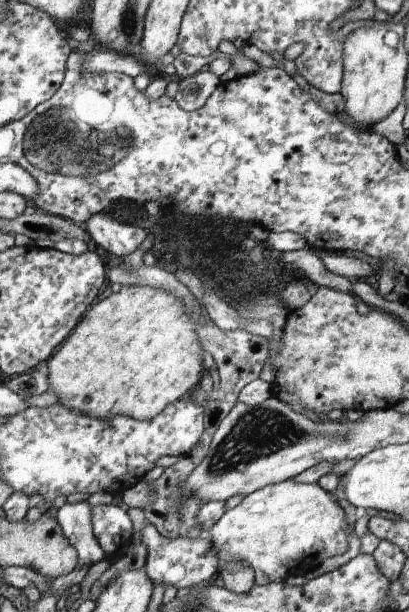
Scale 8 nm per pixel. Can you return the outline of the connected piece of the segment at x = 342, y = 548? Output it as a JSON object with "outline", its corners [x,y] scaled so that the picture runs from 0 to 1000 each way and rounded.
{"outline":[[[704,781],[597,810],[577,828],[553,833],[543,848],[523,855],[513,863],[509,879],[518,881],[518,894],[533,907],[538,926],[562,917],[601,917],[616,926],[623,953],[631,956],[692,949],[716,940],[743,941],[758,928],[773,930],[792,913],[839,907],[851,897],[851,874],[861,871],[851,869],[846,840],[826,820],[778,788],[738,789]]]}

